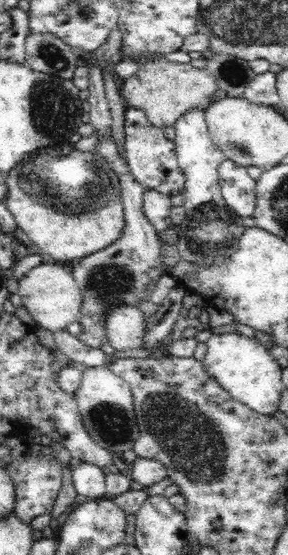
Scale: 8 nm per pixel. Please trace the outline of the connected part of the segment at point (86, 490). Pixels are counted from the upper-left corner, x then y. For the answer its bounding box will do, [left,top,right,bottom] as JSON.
[72,461,106,499]

